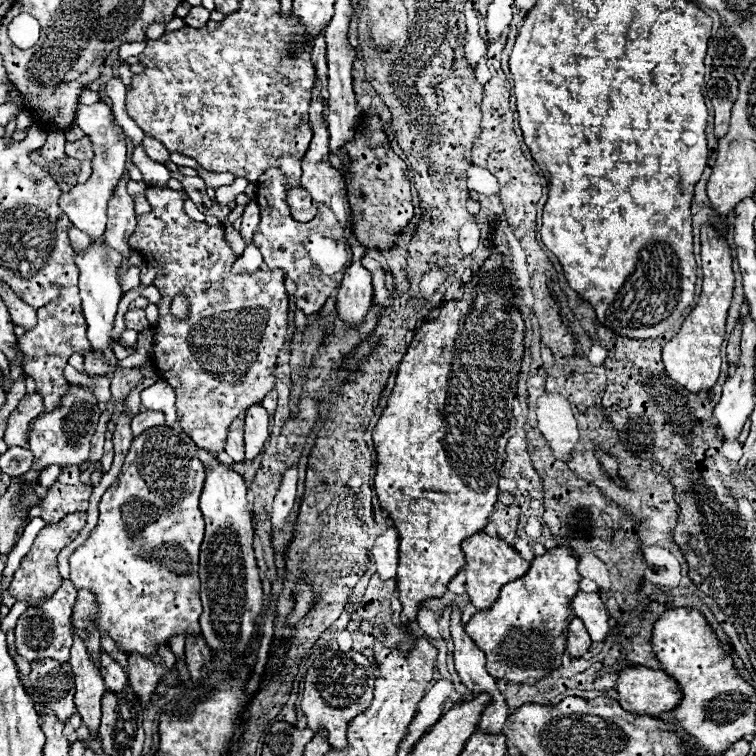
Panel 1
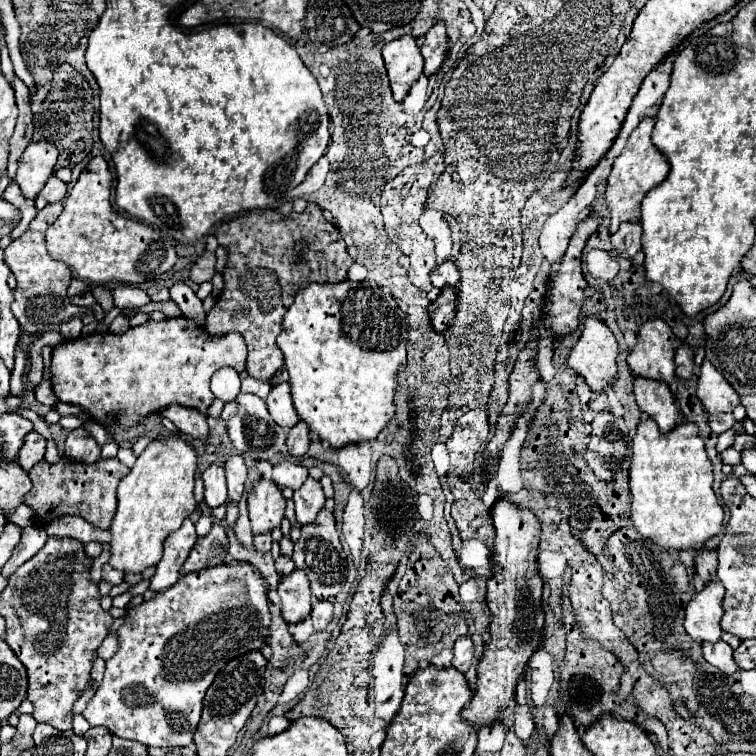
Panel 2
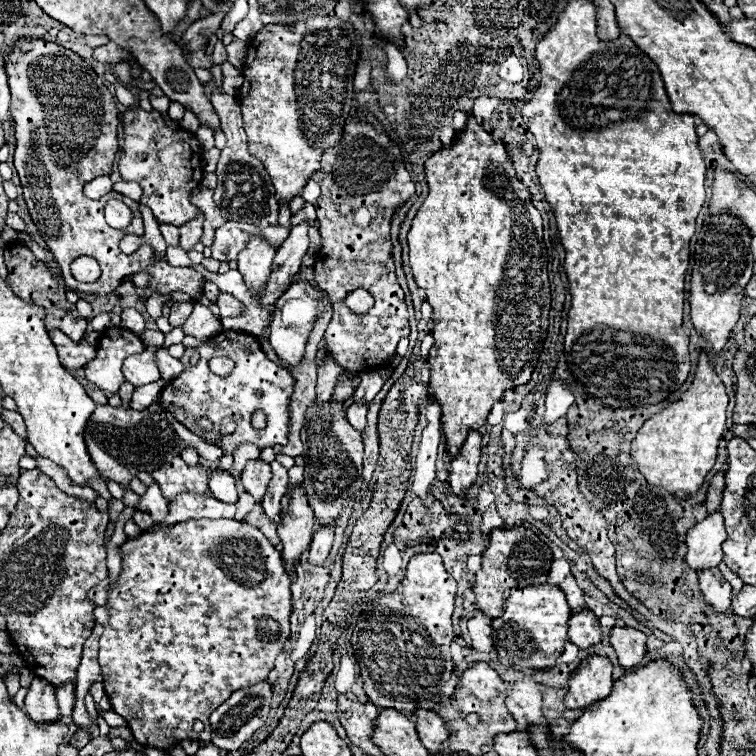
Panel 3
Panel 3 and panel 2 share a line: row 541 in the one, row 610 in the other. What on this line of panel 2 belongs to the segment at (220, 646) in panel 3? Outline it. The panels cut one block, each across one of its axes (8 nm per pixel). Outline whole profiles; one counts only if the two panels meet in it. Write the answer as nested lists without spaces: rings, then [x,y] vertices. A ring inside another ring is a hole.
[[[248,562],[240,566],[224,564],[182,576],[168,592],[162,592],[136,608],[128,608],[124,618],[124,626],[118,628],[120,648],[114,658],[106,662],[104,680],[82,714],[90,726],[104,726],[114,736],[138,740],[148,746],[182,748],[192,744],[202,714],[204,694],[218,670],[230,658],[260,650],[266,644],[270,624],[268,586],[260,572]]]

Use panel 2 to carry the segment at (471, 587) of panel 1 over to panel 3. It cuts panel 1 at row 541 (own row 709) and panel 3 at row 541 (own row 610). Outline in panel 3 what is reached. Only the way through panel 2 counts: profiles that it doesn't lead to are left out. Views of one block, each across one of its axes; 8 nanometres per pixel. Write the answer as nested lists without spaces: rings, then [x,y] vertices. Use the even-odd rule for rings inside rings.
[[[524,526],[494,528],[490,532],[490,544],[482,554],[482,566],[476,572],[476,580],[472,586],[478,610],[488,614],[490,618],[500,616],[504,600],[510,596],[510,590],[544,584],[550,572],[550,564],[552,564],[552,550],[530,528]]]

